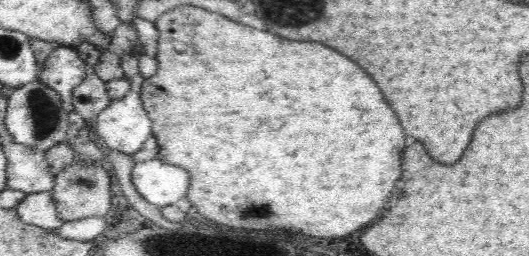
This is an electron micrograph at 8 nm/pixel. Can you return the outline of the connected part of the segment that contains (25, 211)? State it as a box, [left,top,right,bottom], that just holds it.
[18,191,63,231]

